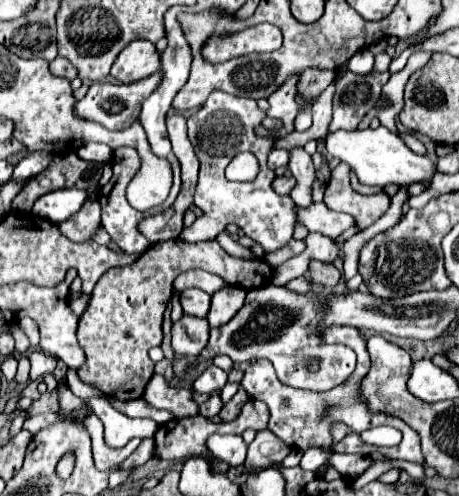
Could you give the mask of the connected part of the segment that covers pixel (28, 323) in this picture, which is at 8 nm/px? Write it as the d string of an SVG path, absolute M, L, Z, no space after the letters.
M23 318L23 320L21 320L21 328L23 328L23 332L29 336L31 346L35 348L35 346L39 344L39 330L37 330L37 324L35 324L31 318Z

